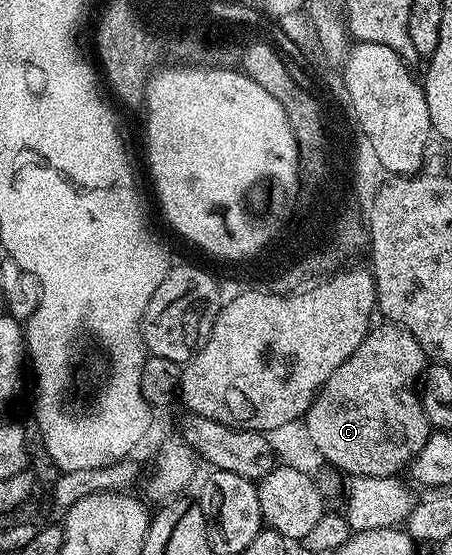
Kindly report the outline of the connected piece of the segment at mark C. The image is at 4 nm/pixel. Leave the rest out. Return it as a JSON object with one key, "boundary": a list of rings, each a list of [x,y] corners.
{"boundary":[[[373,325],[362,344],[358,344],[352,355],[338,364],[338,368],[334,368],[317,394],[316,401],[302,419],[304,431],[323,461],[328,466],[345,470],[348,476],[390,478],[399,475],[399,470],[403,466],[405,469],[422,452],[430,435],[430,423],[418,393],[418,383],[426,369],[424,349],[401,326],[383,325]]]}

